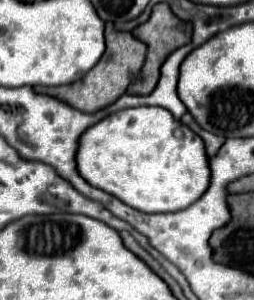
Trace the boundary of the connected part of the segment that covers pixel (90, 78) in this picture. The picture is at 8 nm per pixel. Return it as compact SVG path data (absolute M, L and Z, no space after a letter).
M106 23L106 51L102 59L88 71L82 81L72 83L72 85L60 85L60 87L36 87L38 93L56 97L60 101L66 101L70 107L76 107L82 113L96 113L108 105L112 105L118 97L126 93L126 87L132 83L132 79L138 77L142 65L144 65L144 55L146 55L146 45L138 39L132 37L132 33L116 31L112 23Z

